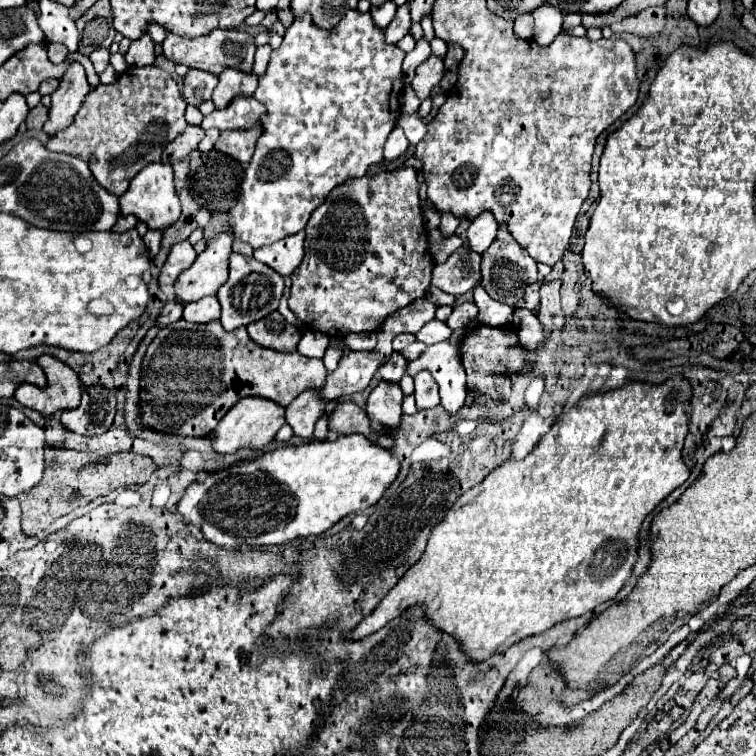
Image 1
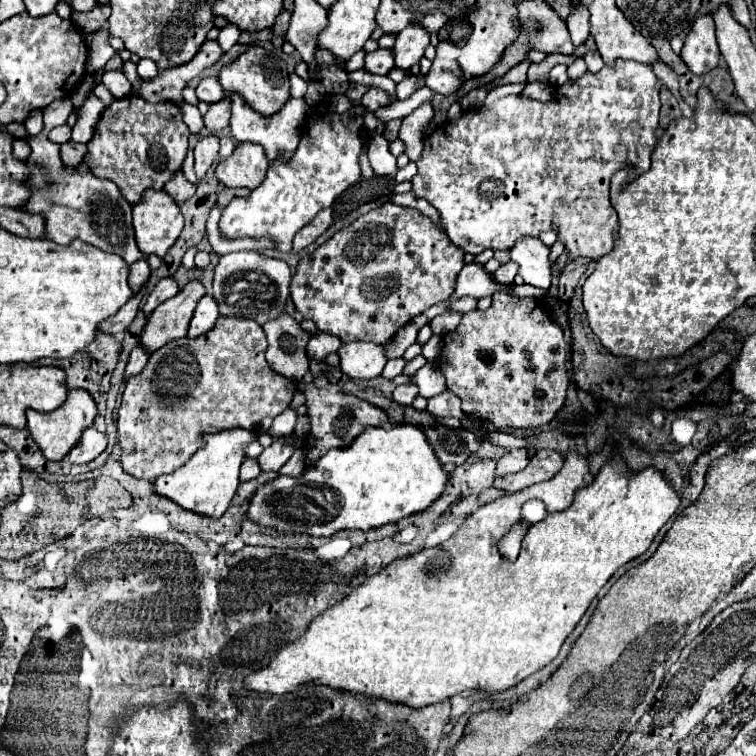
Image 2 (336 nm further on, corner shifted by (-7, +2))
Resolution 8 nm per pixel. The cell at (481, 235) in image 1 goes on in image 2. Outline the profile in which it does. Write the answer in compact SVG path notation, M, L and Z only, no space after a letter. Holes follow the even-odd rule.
M521 237L509 249L511 261L515 261L521 269L521 277L527 285L549 289L551 285L551 263L547 259L549 247L545 247L537 237Z

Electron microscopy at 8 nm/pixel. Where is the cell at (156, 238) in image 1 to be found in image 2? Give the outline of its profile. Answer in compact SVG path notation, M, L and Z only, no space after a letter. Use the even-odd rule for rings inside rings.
M145 285L141 287L141 291L139 291L137 295L133 295L133 297L129 299L129 303L125 303L125 305L121 307L121 311L117 313L117 317L113 317L113 319L109 319L109 321L105 321L105 323L101 325L101 331L113 333L113 335L125 331L125 329L133 323L133 319L135 319L135 315L137 315L137 309L139 309L139 303L141 303L143 293L145 293Z

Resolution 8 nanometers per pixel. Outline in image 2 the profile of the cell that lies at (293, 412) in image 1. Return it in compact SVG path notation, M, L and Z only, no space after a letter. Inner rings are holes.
M283 435L275 439L269 447L265 447L257 459L263 471L279 471L289 461L293 451L293 435Z

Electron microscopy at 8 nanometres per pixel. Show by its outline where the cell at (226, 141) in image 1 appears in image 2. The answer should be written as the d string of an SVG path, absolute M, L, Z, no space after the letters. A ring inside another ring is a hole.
M241 143L235 147L233 155L221 161L215 169L217 179L227 187L247 187L255 189L269 167L267 157L263 157L261 145Z

